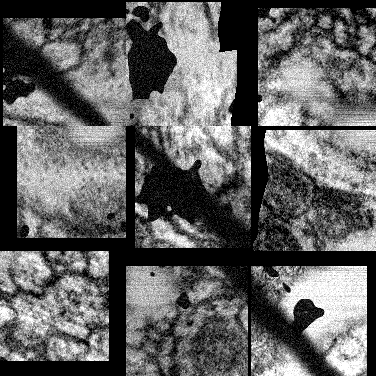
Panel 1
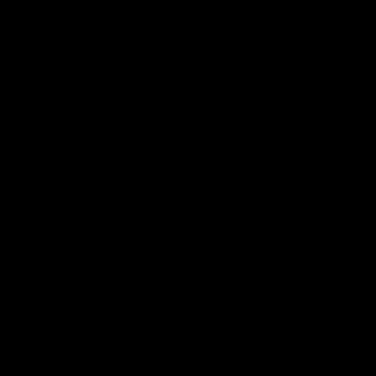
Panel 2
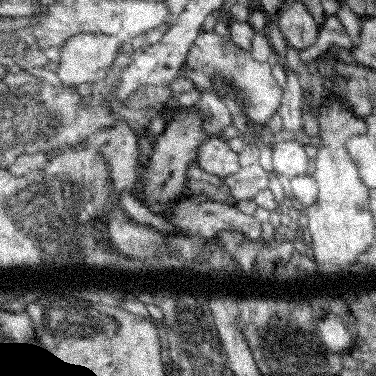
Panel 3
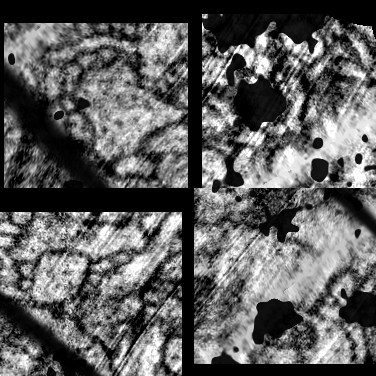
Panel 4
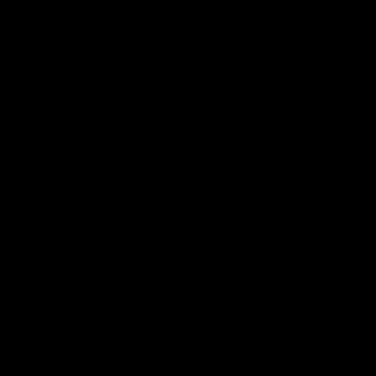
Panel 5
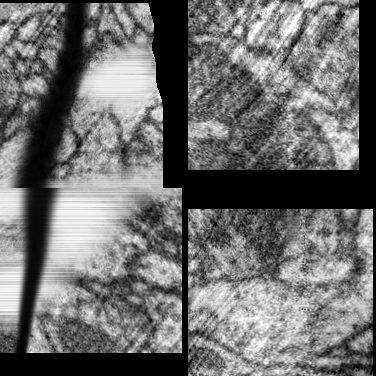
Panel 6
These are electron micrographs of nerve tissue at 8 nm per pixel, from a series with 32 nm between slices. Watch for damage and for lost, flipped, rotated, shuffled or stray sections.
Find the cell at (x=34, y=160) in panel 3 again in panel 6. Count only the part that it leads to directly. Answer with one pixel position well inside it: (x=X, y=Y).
(x=205, y=131)

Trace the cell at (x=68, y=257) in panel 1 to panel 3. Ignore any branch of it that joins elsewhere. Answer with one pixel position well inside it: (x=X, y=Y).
(x=333, y=33)

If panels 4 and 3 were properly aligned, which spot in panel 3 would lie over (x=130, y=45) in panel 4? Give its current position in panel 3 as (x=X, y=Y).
(x=305, y=240)

